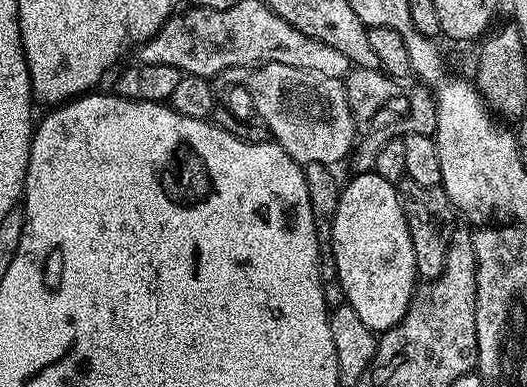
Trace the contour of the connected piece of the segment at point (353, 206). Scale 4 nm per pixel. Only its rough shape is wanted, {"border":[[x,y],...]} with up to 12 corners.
{"border":[[398,188],[341,189],[332,266],[367,329],[390,331],[419,283]]}

